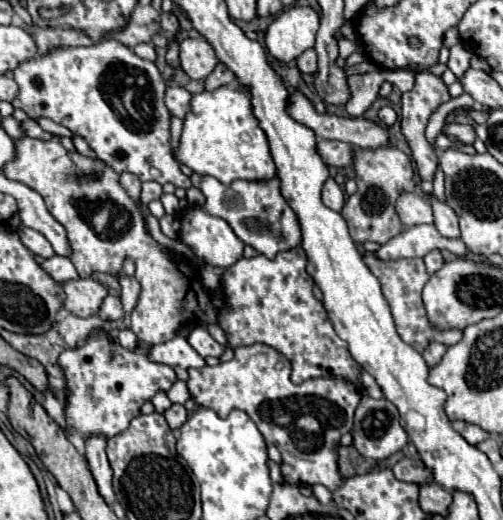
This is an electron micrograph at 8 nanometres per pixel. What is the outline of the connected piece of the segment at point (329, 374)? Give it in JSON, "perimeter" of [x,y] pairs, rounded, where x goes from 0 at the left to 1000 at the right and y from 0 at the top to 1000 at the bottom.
{"perimeter":[[[596,473],[557,485],[545,500],[521,488],[477,496],[441,527],[449,592],[431,623],[449,638],[457,669],[529,662],[565,681],[581,700],[577,731],[584,738],[612,727],[684,727],[716,738],[716,704],[664,638],[640,581],[620,569],[620,550],[624,538],[608,523],[608,488]]]}

